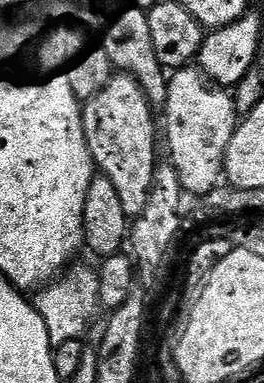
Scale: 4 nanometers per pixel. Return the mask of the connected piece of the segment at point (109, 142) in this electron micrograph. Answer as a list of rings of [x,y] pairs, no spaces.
[[[118,73],[82,110],[84,135],[94,156],[97,172],[112,179],[126,216],[139,217],[148,207],[148,199],[154,182],[154,116],[155,110],[144,95],[140,83],[126,73]]]

